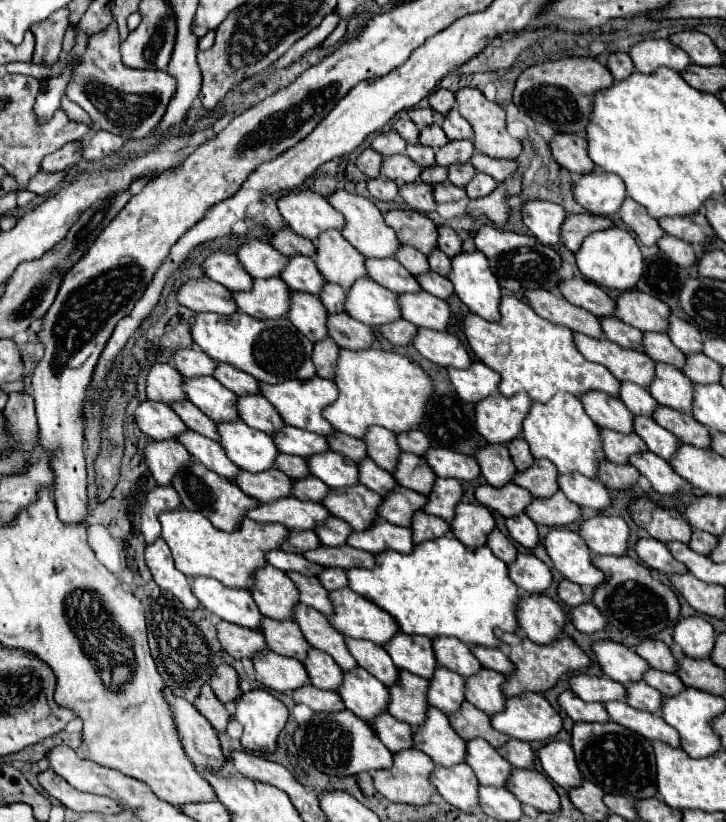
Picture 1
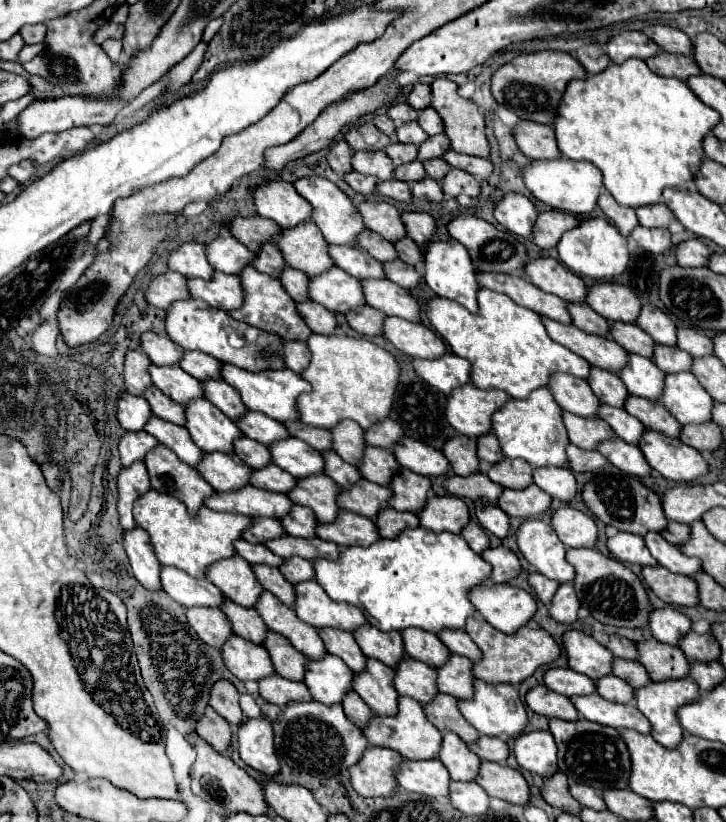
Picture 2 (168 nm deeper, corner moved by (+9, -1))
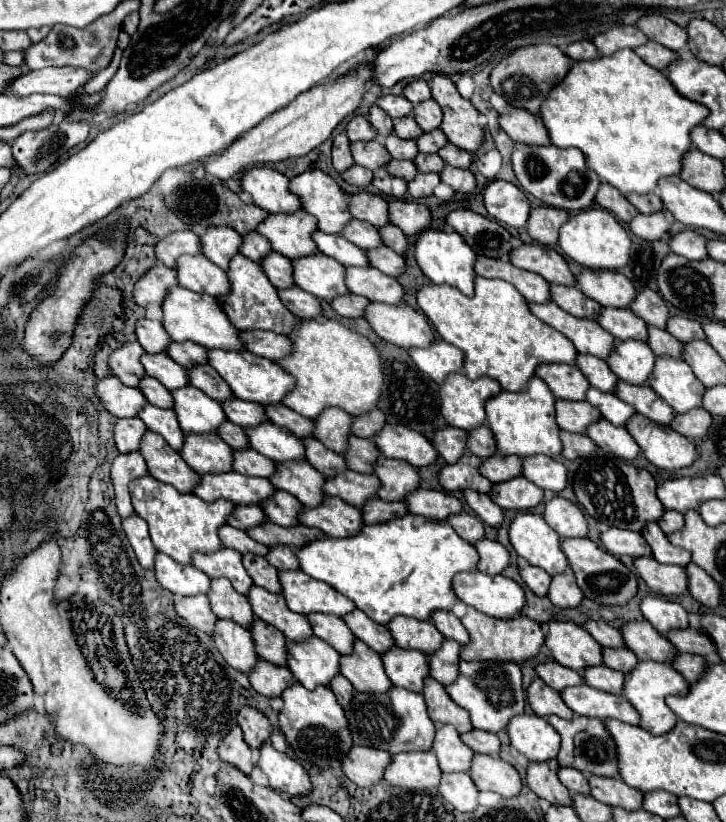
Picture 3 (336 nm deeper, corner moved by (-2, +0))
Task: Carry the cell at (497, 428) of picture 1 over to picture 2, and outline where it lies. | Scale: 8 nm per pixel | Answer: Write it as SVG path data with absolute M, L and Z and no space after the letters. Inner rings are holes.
M468 383L448 397L446 419L462 435L478 439L492 431L492 415L508 403L508 393L500 389L478 389Z

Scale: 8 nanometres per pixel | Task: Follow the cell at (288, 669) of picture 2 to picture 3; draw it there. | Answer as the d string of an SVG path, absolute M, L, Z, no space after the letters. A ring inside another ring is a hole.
M255 618L251 622L251 636L255 640L255 652L257 656L261 656L263 660L277 664L277 666L285 666L287 660L287 650L285 650L285 636L271 624Z

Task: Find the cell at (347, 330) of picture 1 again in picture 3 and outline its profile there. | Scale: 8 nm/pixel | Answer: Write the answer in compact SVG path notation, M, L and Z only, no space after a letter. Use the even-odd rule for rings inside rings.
M297 286L285 288L285 290L277 290L281 302L285 304L287 310L291 310L295 316L299 318L319 318L321 316L321 306L319 300L307 292L303 292Z

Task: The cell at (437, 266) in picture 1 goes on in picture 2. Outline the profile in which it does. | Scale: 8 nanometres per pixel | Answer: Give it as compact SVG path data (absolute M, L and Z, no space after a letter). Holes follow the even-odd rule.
M410 237L400 239L398 243L394 243L394 247L396 247L398 257L400 257L402 261L406 261L408 265L414 265L414 267L418 267L418 269L424 267L424 251L422 251L416 243L412 243Z

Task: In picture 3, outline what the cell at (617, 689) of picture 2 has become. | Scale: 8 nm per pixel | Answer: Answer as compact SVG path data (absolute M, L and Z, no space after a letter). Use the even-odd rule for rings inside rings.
M591 666L591 668L585 668L583 670L583 678L585 678L585 684L597 688L597 690L603 690L603 692L611 692L611 694L621 694L621 688L623 688L623 672L617 672L617 670L611 670L607 666Z

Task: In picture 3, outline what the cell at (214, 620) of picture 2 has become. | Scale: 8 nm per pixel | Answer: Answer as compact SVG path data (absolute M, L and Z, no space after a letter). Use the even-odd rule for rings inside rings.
M197 594L197 596L183 596L183 598L175 598L175 612L193 628L211 634L217 616L211 612L207 596L205 594Z

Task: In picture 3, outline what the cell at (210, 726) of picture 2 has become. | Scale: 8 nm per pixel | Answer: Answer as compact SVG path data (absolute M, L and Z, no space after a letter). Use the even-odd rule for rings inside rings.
M235 726L235 728L225 736L225 740L223 740L221 746L219 746L219 756L221 756L223 762L229 762L229 764L233 764L235 768L243 770L245 776L249 776L251 770L253 770L253 766L255 766L255 754L253 754L253 750L245 744L243 732L241 732L239 726Z

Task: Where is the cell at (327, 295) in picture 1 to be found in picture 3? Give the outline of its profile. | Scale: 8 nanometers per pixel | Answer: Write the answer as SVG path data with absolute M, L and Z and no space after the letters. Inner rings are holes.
M269 252L259 264L275 288L291 288L293 286L293 268L291 268L289 258L285 258L277 252Z

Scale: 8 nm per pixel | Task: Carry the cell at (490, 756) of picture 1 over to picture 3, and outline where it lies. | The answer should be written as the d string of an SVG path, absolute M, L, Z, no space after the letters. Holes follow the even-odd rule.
M439 726L433 742L433 752L439 760L441 772L467 772L471 766L471 748L467 748L459 732L451 726Z

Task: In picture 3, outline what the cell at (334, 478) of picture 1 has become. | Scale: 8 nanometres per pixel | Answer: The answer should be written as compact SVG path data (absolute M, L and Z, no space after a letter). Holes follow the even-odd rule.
M267 422L261 424L259 428L245 428L245 432L247 432L247 440L251 438L251 448L267 456L269 460L285 462L285 460L305 458L305 448L301 440L295 434L287 432L287 428Z

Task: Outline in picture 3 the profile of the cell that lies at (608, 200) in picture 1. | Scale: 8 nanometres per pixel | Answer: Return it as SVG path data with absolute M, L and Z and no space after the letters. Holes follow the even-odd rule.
M515 142L513 152L511 152L511 168L519 180L519 186L545 202L547 206L553 208L563 208L567 212L571 210L585 210L593 204L593 198L599 190L599 176L591 172L585 164L585 156L575 150L575 148L555 148L553 144L549 146L531 146L531 144L521 144Z

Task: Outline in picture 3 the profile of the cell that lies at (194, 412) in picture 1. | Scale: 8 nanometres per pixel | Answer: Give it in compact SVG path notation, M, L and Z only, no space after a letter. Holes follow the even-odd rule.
M143 376L143 378L139 380L139 386L137 386L137 388L143 392L143 396L147 398L149 404L159 406L159 408L173 408L171 392L169 392L163 384L159 384L155 378Z

